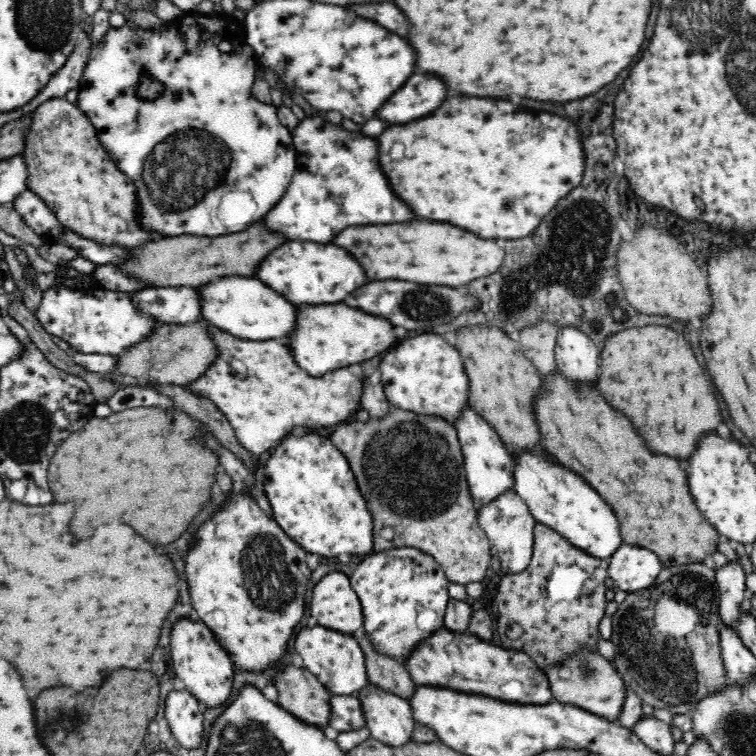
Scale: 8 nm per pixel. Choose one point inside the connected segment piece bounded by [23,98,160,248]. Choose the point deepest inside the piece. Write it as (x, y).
(68, 168)

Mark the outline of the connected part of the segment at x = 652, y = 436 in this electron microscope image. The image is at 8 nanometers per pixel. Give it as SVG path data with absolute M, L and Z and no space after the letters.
M664 326L624 330L606 340L600 358L602 374L598 380L598 390L602 398L608 400L608 404L612 404L616 412L624 414L630 420L632 428L636 428L636 434L648 444L650 452L656 452L660 456L672 456L676 460L690 460L700 438L716 432L722 424L722 412L710 380L702 374L702 368L694 358L690 344L680 334Z

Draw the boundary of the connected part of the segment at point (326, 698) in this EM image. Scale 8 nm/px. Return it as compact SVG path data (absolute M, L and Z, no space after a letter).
M290 665L278 674L277 681L273 681L278 689L278 704L304 724L317 726L322 731L326 730L332 718L332 705L330 705L332 694L329 690L305 667L296 669L294 665Z

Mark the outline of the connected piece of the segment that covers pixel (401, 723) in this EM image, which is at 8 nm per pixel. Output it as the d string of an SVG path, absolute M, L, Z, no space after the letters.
M371 684L357 693L371 738L392 748L402 748L413 740L414 711L403 697L384 692Z

